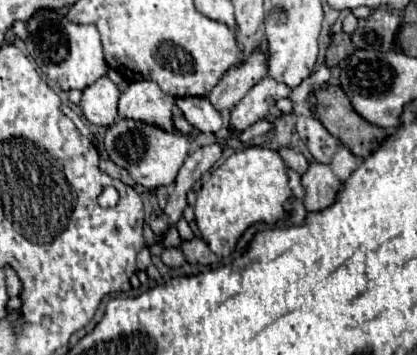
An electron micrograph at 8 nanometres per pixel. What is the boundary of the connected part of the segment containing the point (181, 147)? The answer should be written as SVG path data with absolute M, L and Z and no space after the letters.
M124 118L108 126L106 136L104 136L104 152L108 154L108 158L114 164L126 168L130 176L134 178L134 182L144 188L158 188L158 186L172 184L176 180L176 174L184 158L188 156L190 144L192 144L190 136L184 136L178 132L170 134L146 122L134 122L134 120L124 120Z

